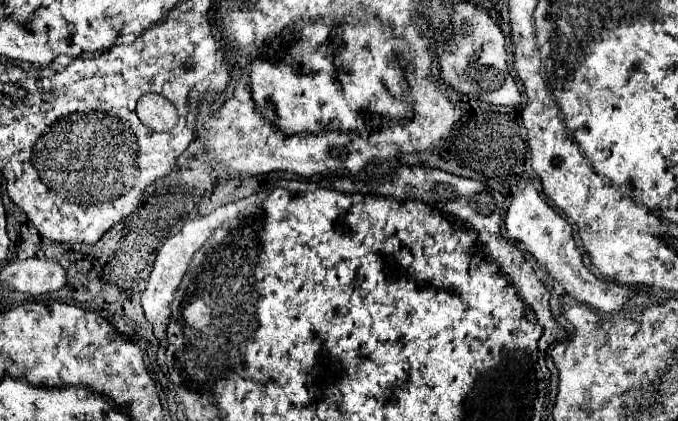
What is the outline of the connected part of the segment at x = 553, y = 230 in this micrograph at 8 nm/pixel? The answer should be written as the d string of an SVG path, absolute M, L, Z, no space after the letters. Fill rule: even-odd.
M526 184L518 194L514 194L506 212L506 230L508 230L508 236L514 240L520 240L528 248L528 252L538 260L538 264L542 264L578 302L590 304L592 308L606 314L616 314L634 296L634 292L628 286L618 286L614 282L606 284L598 280L582 264L580 250L576 248L576 242L572 238L572 226L544 202L540 192L532 184Z

